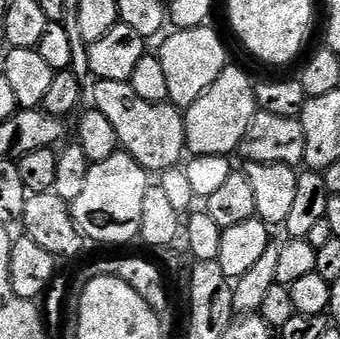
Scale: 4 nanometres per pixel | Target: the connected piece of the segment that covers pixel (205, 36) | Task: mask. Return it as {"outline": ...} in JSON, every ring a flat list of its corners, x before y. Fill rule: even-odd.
{"outline":[[212,25,185,27,173,30,171,33,173,35,158,48,158,54,170,88,168,102,173,107,186,109,194,105,194,101,198,101,198,97,202,97,202,93,206,93,206,89,214,85,214,81,218,81,224,68,229,66,230,59,219,33,212,28]]}

